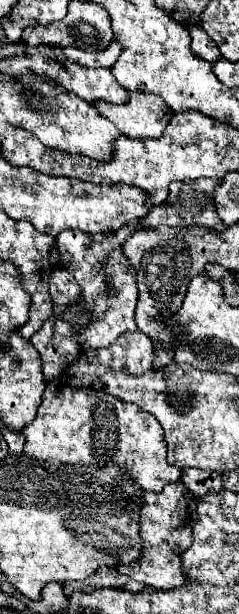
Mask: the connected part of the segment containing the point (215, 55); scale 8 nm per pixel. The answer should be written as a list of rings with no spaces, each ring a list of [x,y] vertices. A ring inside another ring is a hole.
[[[193,27],[189,33],[191,33],[191,39],[193,39],[191,41],[191,49],[199,57],[203,57],[205,61],[211,61],[211,63],[215,63],[217,59],[221,59],[221,53],[219,53],[215,41],[201,27]]]

